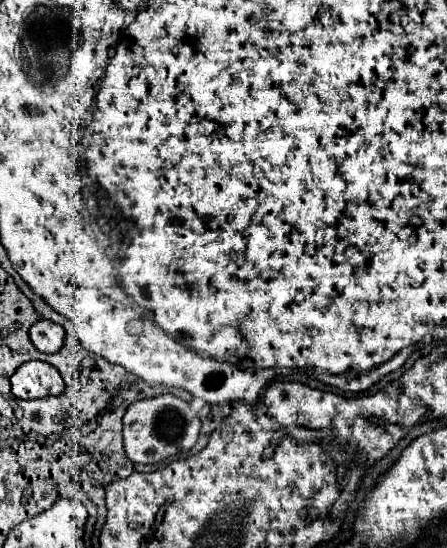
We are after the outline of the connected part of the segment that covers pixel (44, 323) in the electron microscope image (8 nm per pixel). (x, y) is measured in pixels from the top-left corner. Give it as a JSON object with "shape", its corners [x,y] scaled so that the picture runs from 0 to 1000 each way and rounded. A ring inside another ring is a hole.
{"shape":[[[87,584],[83,591],[74,591],[74,599],[65,602],[69,609],[69,624],[78,628],[78,635],[87,642],[132,642],[141,624],[145,624],[145,602],[110,584]]]}

